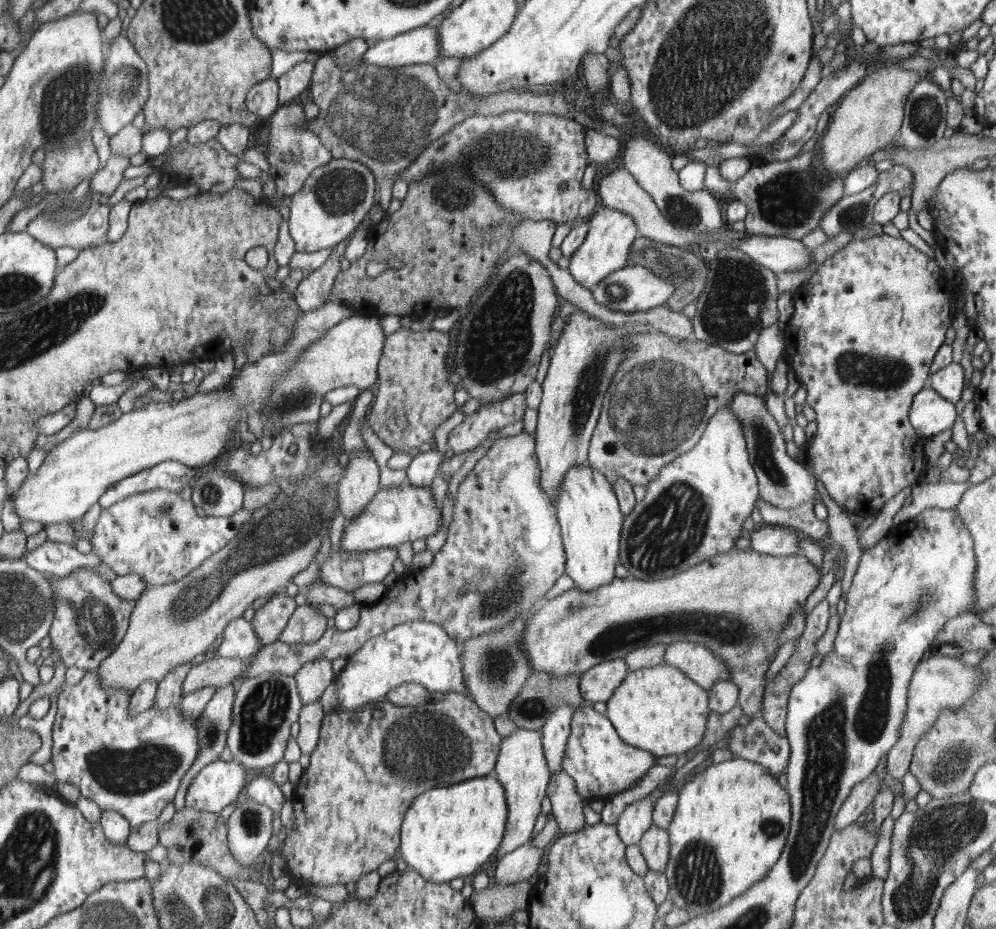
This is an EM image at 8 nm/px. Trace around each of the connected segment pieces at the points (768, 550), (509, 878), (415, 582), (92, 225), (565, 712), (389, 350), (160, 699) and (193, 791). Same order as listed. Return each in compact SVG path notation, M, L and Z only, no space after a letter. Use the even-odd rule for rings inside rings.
M759 525L750 537L750 548L770 556L800 554L800 539L794 529L784 525Z
M532 842L522 844L499 860L495 871L496 884L511 885L529 879L539 870L547 852L548 846L538 848Z
M522 432L514 436L496 439L487 454L477 461L472 471L462 480L454 502L454 520L450 524L447 539L433 561L425 569L412 570L405 577L396 578L382 599L360 609L360 621L353 629L342 631L328 627L326 636L314 644L286 643L276 640L263 645L246 671L233 685L237 688L246 678L260 676L264 672L280 672L295 676L307 662L324 656L326 660L336 660L337 656L354 654L366 641L382 635L403 622L425 620L440 624L458 642L470 637L483 635L494 628L506 625L518 613L530 611L538 605L538 600L546 594L557 578L566 572L566 550L562 540L560 522L557 520L556 503L542 490L541 466L537 458L535 434Z
M94 200L84 215L72 220L67 226L59 221L38 215L28 223L26 231L51 248L69 246L86 250L107 242L109 212L113 206L101 204Z
M560 704L543 725L541 742L545 750L545 760L552 775L563 770L563 759L567 740L571 734L573 714L574 706Z
M401 328L389 334L386 338L385 354L378 363L377 383L375 398L370 405L367 421L373 432L378 435L394 453L408 454L408 449L425 449L436 444L434 438L435 429L448 420L448 416L454 412L456 403L454 400L454 386L448 382L450 374L446 368L446 358L450 350L450 336L442 334L438 330L412 331L410 328Z
M189 662L182 663L178 667L174 667L174 670L158 682L154 705L152 706L154 709L164 709L179 704L184 695L182 693L182 683L185 682L190 667L192 665Z
M232 759L231 762L224 760L216 760L204 766L202 770L196 774L191 786L187 789L185 795L185 806L193 808L197 811L208 811L211 813L219 813L226 806L230 806L238 799L241 793L247 788L248 780L246 780L245 766L239 764Z

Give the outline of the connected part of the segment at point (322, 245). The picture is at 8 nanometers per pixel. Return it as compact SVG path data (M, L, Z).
M332 159L328 164L322 165L313 171L313 174L306 179L305 186L295 195L287 198L287 204L290 209L288 218L288 228L290 228L290 237L294 241L295 252L314 253L327 248L334 248L344 241L354 228L366 218L368 210L374 204L374 176L370 174L367 166L361 162L354 162L350 159Z

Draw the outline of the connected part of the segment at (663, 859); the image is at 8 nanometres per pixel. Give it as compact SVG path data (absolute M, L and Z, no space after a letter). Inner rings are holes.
M653 824L645 832L638 846L649 870L665 872L669 860L669 832L667 829Z

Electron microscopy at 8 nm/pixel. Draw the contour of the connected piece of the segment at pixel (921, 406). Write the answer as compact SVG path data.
M929 386L914 396L909 410L909 421L921 439L952 429L956 416L955 404Z

